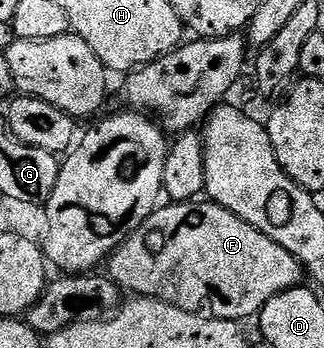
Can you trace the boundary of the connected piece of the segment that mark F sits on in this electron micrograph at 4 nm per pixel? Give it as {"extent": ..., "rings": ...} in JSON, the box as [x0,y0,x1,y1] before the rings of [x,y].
{"extent":[106,199,306,323],"rings":[[[207,199],[177,201],[175,203],[164,204],[157,207],[155,211],[145,219],[142,223],[142,227],[138,227],[134,230],[134,232],[113,251],[112,256],[109,257],[106,262],[107,276],[111,277],[112,282],[119,285],[125,294],[135,295],[137,297],[153,297],[162,303],[173,305],[187,313],[205,313],[211,315],[215,317],[217,321],[244,323],[247,317],[255,318],[259,315],[262,311],[262,307],[266,307],[266,303],[270,303],[270,299],[274,299],[274,295],[282,295],[282,291],[297,288],[297,286],[303,282],[300,280],[305,280],[306,274],[300,267],[300,261],[294,259],[294,255],[290,255],[290,251],[286,251],[286,247],[278,247],[278,243],[274,243],[274,239],[266,239],[266,235],[262,235],[262,231],[250,227],[250,223],[246,223],[242,219],[238,219],[238,215],[226,211],[226,207],[216,205]]]}

